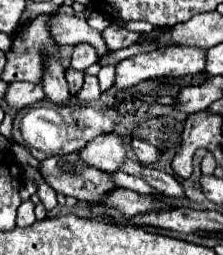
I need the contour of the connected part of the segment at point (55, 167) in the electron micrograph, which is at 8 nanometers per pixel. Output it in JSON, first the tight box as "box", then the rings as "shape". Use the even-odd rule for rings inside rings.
{"box":[41,153,117,203],"shape":[[[79,153],[55,155],[41,161],[45,181],[63,195],[71,195],[83,203],[103,201],[107,193],[117,189],[109,173],[87,165]]]}

